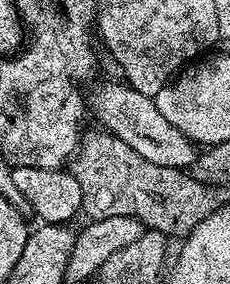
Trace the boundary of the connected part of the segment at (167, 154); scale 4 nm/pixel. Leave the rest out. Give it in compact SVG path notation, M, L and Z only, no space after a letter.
M103 83L93 95L90 94L89 109L92 116L94 113L100 122L98 124L155 165L167 165L168 168L181 170L190 168L197 156L197 147L193 140L171 125L163 113L159 113L152 96L139 93L127 83L121 83Z

